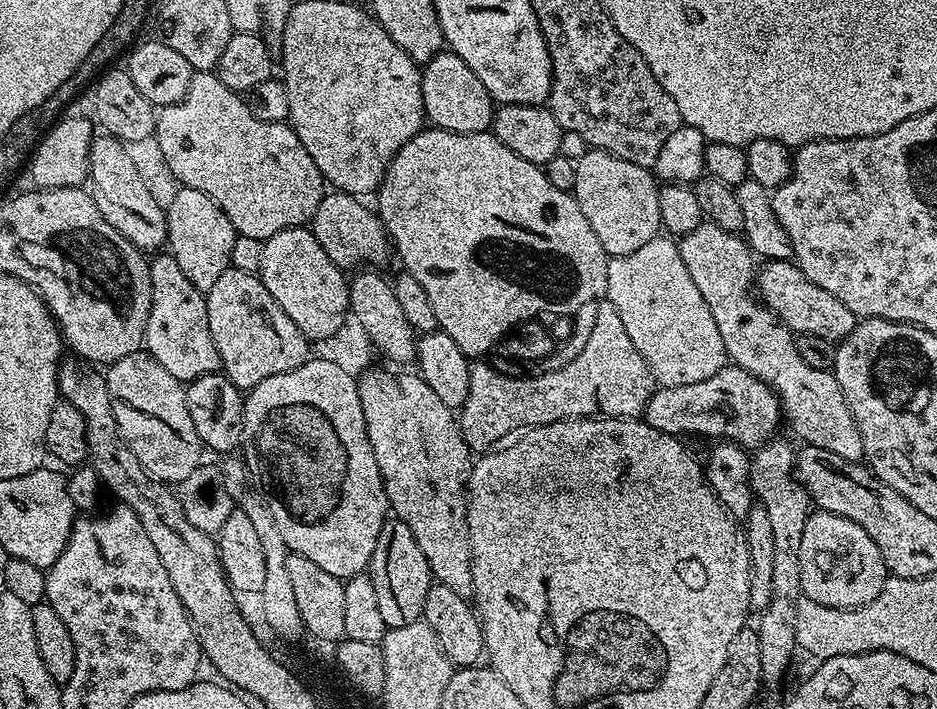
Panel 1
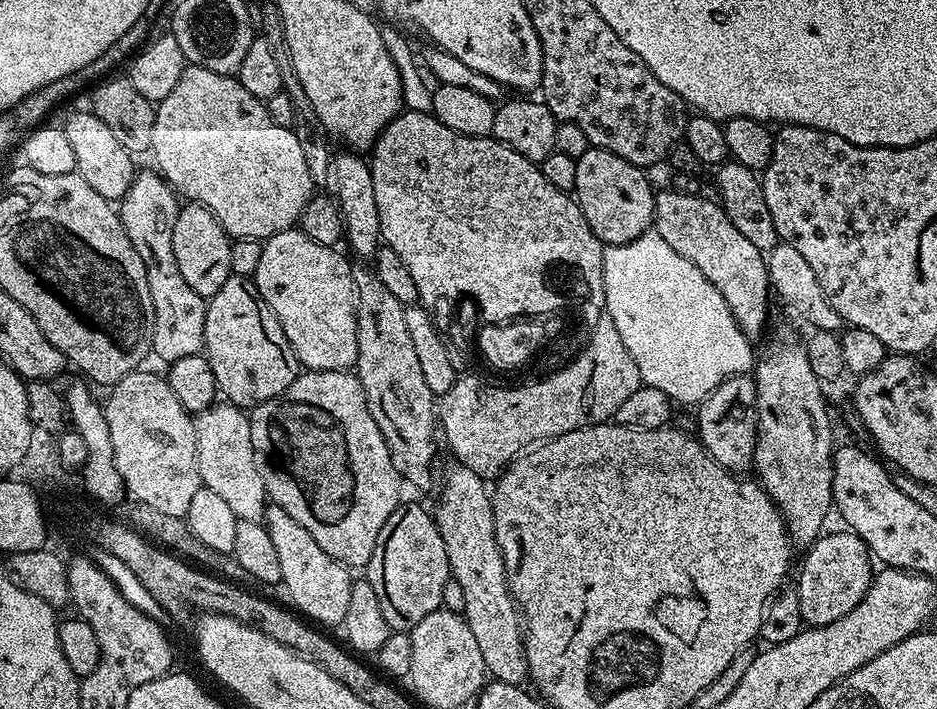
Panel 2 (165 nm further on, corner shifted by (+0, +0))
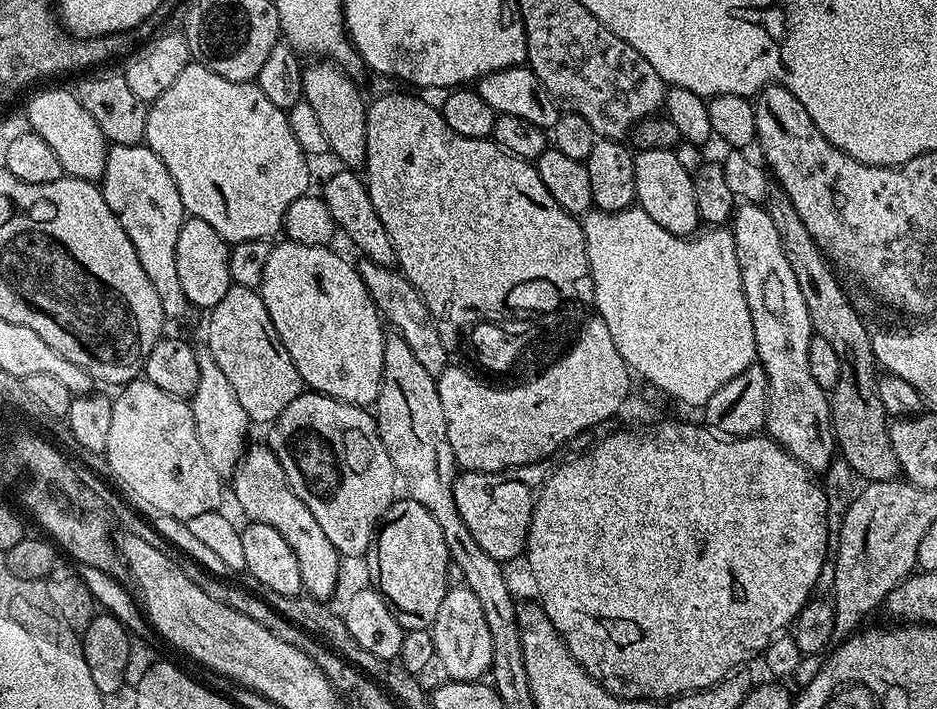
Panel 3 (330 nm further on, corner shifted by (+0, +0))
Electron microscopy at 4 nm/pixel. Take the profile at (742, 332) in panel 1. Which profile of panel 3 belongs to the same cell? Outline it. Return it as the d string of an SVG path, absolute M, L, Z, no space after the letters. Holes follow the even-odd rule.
M637 151L632 161L634 162L634 186L638 207L646 214L650 214L650 218L654 218L658 226L670 230L670 234L685 238L693 235L702 224L698 202L694 198L693 173L687 172L678 163L675 151Z

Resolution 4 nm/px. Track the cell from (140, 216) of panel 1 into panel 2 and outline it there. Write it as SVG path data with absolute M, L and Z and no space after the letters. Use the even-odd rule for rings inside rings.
M91 110L74 113L68 121L63 121L62 127L66 138L70 138L76 171L80 176L86 178L86 182L90 182L90 186L98 190L102 198L113 202L123 200L138 171L137 165L132 165L133 153L124 149L122 142L118 142L117 136L111 132L110 126L106 126L106 122L102 122L102 118L95 116Z

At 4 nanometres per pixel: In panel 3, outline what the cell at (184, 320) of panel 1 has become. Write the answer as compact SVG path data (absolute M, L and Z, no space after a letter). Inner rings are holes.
M147 143L134 146L112 144L104 167L102 191L106 206L110 206L118 222L122 222L126 238L134 242L134 254L138 254L138 262L142 262L142 270L146 270L146 278L154 282L154 290L162 301L165 317L172 321L193 315L192 303L186 294L182 294L176 261L178 234L184 225L186 213L178 186L174 186L174 178L170 178L170 170L166 170L162 158L158 158L158 154L154 154Z

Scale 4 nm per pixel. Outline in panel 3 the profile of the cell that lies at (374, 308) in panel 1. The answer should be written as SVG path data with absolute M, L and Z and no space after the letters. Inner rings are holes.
M312 62L304 68L302 86L303 99L310 102L314 115L318 117L323 132L326 134L329 153L341 160L348 170L364 168L366 158L366 118L368 104L360 93L360 88L351 80L349 73L335 62Z

